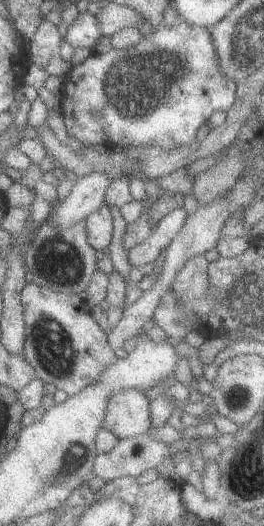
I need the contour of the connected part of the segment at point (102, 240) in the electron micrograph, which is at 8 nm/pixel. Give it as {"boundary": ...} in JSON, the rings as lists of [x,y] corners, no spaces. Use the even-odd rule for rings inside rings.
{"boundary":[[[99,205],[98,209],[87,215],[84,231],[89,247],[94,251],[101,249],[102,252],[107,252],[112,233],[112,218],[107,205]]]}

